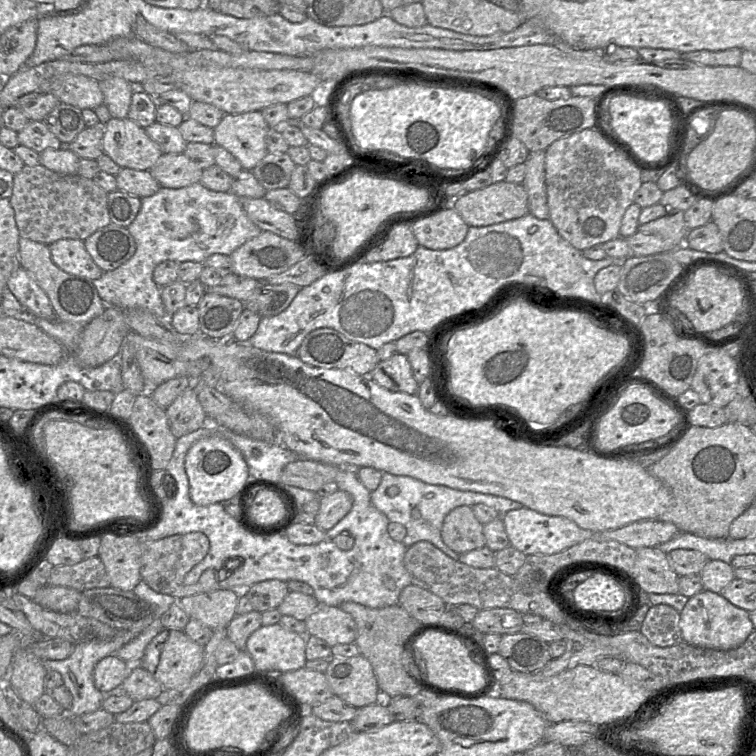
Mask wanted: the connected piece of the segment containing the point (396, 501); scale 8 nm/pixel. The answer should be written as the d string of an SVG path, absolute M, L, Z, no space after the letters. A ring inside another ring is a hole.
M382 473L379 486L371 492L371 502L376 509L387 516L390 522L397 522L405 526L407 533L402 543L407 548L417 542L428 541L450 558L458 561L460 554L450 549L441 537L443 520L450 511L463 505L472 507L476 504L484 504L503 515L508 511L523 507L521 503L501 496L462 491L445 485L428 484L413 477L397 476L390 473ZM413 509L420 511L419 519L412 519Z

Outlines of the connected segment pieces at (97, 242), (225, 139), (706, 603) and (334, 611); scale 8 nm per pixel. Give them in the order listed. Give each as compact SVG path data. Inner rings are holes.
M110 223L84 240L87 252L103 271L112 271L128 261L136 246L128 228Z
M261 111L224 114L220 123L213 129L214 143L230 152L244 170L252 170L268 153L266 134L269 128Z
M703 590L688 598L680 612L679 627L682 641L717 650L730 650L740 646L755 629L750 620L750 612L734 606L720 593L709 590Z
M320 605L306 620L307 635L326 641L329 646L355 643L357 625L352 616L338 606Z

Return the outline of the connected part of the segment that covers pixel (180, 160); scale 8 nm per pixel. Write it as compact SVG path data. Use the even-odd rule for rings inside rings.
M184 153L162 154L149 170L160 187L178 189L200 182L202 169Z

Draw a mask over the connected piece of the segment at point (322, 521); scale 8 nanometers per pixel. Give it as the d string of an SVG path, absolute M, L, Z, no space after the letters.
M343 490L319 499L320 508L316 515L314 524L324 531L333 528L353 506L352 496Z

